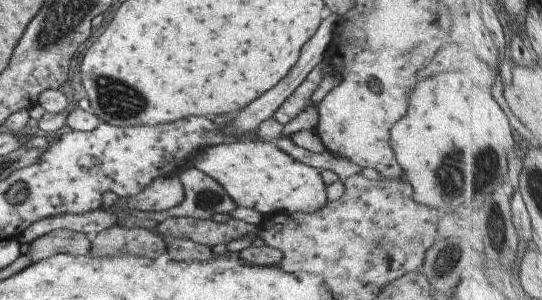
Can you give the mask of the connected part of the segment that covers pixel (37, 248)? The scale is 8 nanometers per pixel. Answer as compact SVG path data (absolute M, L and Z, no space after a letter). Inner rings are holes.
M57 230L33 240L28 248L32 263L56 254L88 254L92 248L92 237L82 232Z

